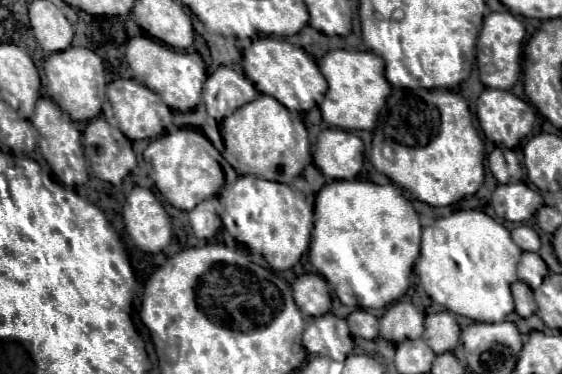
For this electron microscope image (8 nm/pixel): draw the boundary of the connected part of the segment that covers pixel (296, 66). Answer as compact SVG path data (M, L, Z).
M273 37L255 39L251 47L243 51L243 69L259 93L275 97L293 113L307 113L321 105L321 97L325 97L325 77L321 77L315 59L289 41Z

